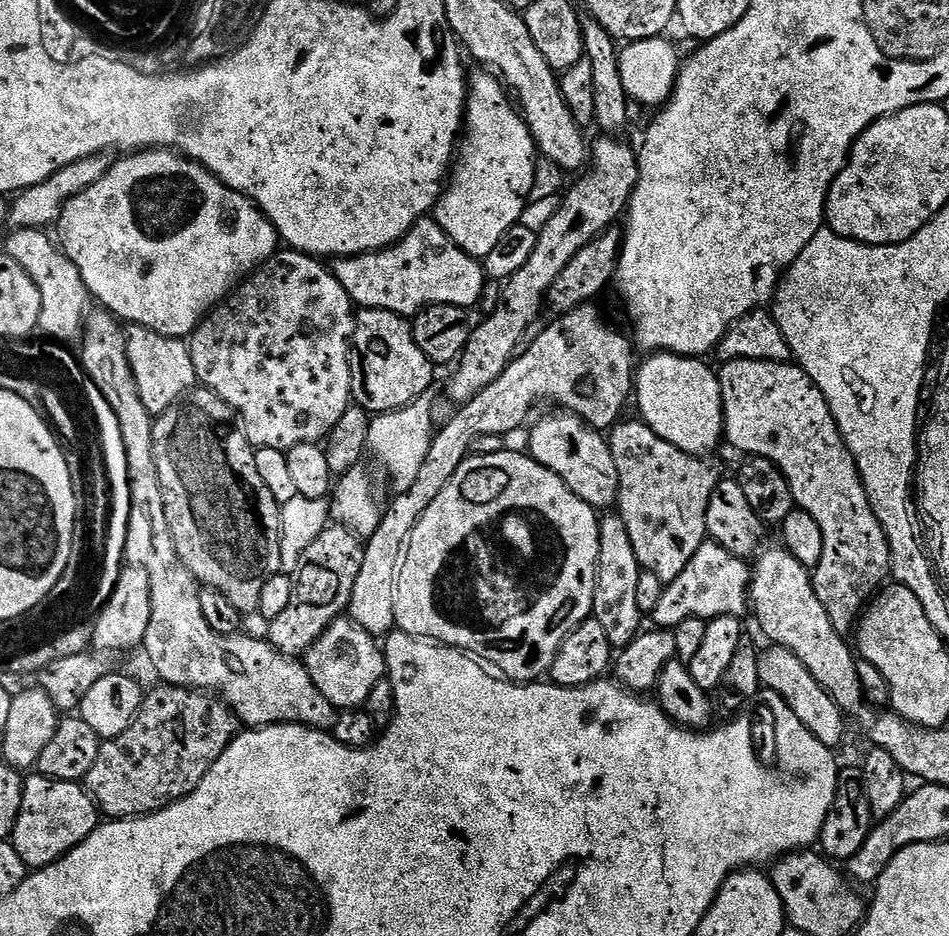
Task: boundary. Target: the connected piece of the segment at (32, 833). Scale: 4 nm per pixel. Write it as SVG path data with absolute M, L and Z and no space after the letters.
M32 775L24 781L22 814L18 814L11 841L14 850L18 850L18 855L22 857L22 862L26 862L29 869L35 870L50 866L74 850L74 846L81 844L95 828L100 827L102 813L83 783Z

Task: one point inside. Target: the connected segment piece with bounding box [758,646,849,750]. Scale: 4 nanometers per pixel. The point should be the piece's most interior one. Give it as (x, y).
(780, 671)

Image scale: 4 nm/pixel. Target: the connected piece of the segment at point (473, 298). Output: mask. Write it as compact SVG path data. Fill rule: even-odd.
M434 218L417 219L416 225L401 240L395 241L389 248L378 248L362 253L361 256L342 256L331 265L331 270L342 282L346 294L350 294L353 305L364 310L386 310L405 318L415 317L416 313L432 304L445 304L459 308L475 309L486 285L484 265L466 250L462 250L438 226Z

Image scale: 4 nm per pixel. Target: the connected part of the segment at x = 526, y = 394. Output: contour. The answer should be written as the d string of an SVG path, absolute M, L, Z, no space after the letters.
M595 303L583 304L574 310L557 315L556 321L545 332L531 337L532 345L530 345L530 340L527 347L509 362L506 370L502 370L502 374L497 380L490 382L490 386L486 386L486 390L482 390L477 396L467 400L465 404L459 405L455 409L456 413L441 428L439 425L438 431L430 442L430 450L426 453L426 462L422 462L422 470L418 470L418 478L414 478L412 485L399 493L400 497L389 508L387 505L386 511L381 515L378 530L374 530L374 534L367 537L364 544L362 570L358 574L358 582L354 582L354 590L346 612L354 622L358 622L358 626L366 629L371 636L384 638L396 628L394 598L398 590L400 567L404 565L404 553L408 546L408 540L412 537L414 526L418 526L426 506L430 506L430 502L434 502L434 498L438 498L438 494L442 494L442 490L446 490L446 486L450 482L450 478L454 478L458 466L462 466L462 462L468 459L472 452L472 443L475 440L486 434L511 437L511 432L516 432L524 423L526 423L525 425L529 423L528 415L531 414L532 407L539 400L553 400L554 403L560 404L556 406L571 412L574 416L581 416L590 427L597 431L609 431L621 419L623 415L621 412L627 400L629 403L634 392L636 361L634 362L633 354L636 354L636 348L631 337L629 335L627 337L604 321L601 312L596 307Z

